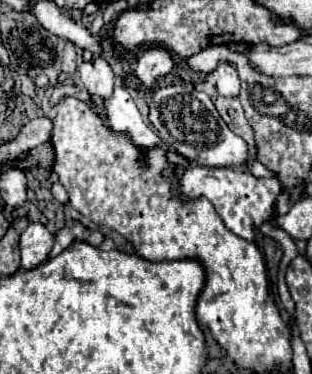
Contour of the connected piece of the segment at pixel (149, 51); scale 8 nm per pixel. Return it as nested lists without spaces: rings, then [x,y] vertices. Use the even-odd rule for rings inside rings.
[[[153,45],[153,47],[143,49],[141,55],[139,55],[137,69],[135,69],[135,75],[143,85],[141,95],[155,89],[153,79],[157,75],[165,75],[165,73],[173,73],[173,71],[177,71],[177,65],[175,65],[175,59],[173,59],[171,51],[167,51],[161,45]]]

